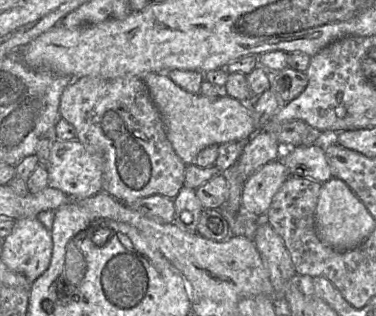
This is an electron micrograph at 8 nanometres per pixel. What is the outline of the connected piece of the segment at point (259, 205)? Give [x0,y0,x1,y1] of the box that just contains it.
[242,158,289,217]

